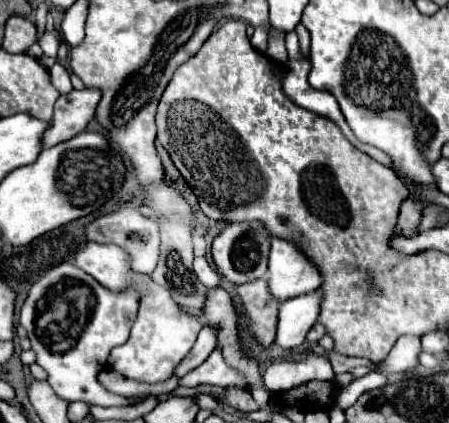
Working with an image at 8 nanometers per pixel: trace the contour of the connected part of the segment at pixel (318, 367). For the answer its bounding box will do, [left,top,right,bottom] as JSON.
[262,354,334,393]

